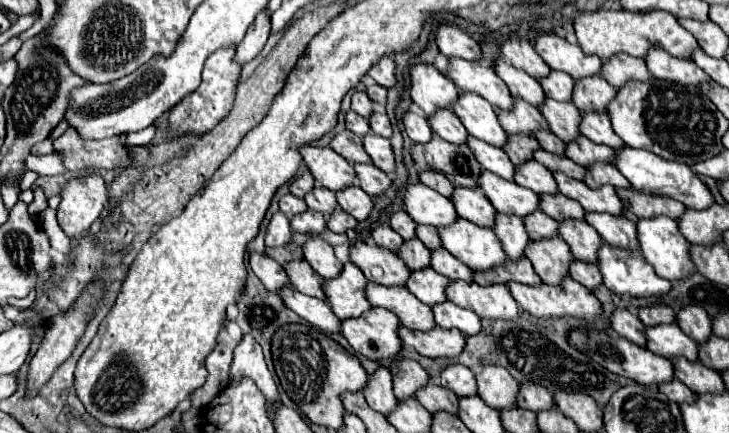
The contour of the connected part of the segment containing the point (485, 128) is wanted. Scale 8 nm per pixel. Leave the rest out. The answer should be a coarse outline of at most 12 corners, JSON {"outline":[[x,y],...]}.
{"outline":[[459,92],[453,112],[471,136],[497,148],[507,142],[495,108]]}

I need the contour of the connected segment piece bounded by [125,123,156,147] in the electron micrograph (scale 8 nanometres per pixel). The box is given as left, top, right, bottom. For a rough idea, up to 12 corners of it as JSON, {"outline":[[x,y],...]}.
{"outline":[[156,124],[127,134],[130,147],[142,146],[153,139]]}

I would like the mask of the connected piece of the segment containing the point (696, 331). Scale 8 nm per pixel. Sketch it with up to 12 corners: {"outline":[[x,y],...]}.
{"outline":[[701,306],[675,312],[679,328],[695,342],[711,334],[711,318]]}

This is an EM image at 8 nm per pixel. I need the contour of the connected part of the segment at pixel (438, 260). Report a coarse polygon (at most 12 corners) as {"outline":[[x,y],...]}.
{"outline":[[445,248],[431,250],[431,268],[451,280],[473,272]]}

